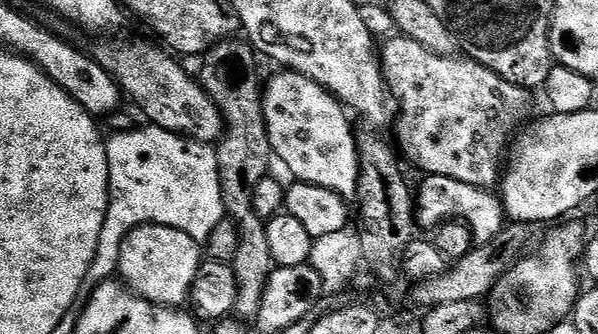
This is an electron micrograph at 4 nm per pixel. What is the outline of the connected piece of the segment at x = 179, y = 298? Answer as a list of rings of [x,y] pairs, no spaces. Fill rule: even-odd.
[[[143,224],[139,228],[133,228],[122,243],[122,253],[118,259],[120,276],[123,276],[121,279],[137,295],[146,300],[153,300],[155,304],[185,305],[199,265],[204,260],[204,256],[198,253],[198,248],[199,241],[163,224]]]

